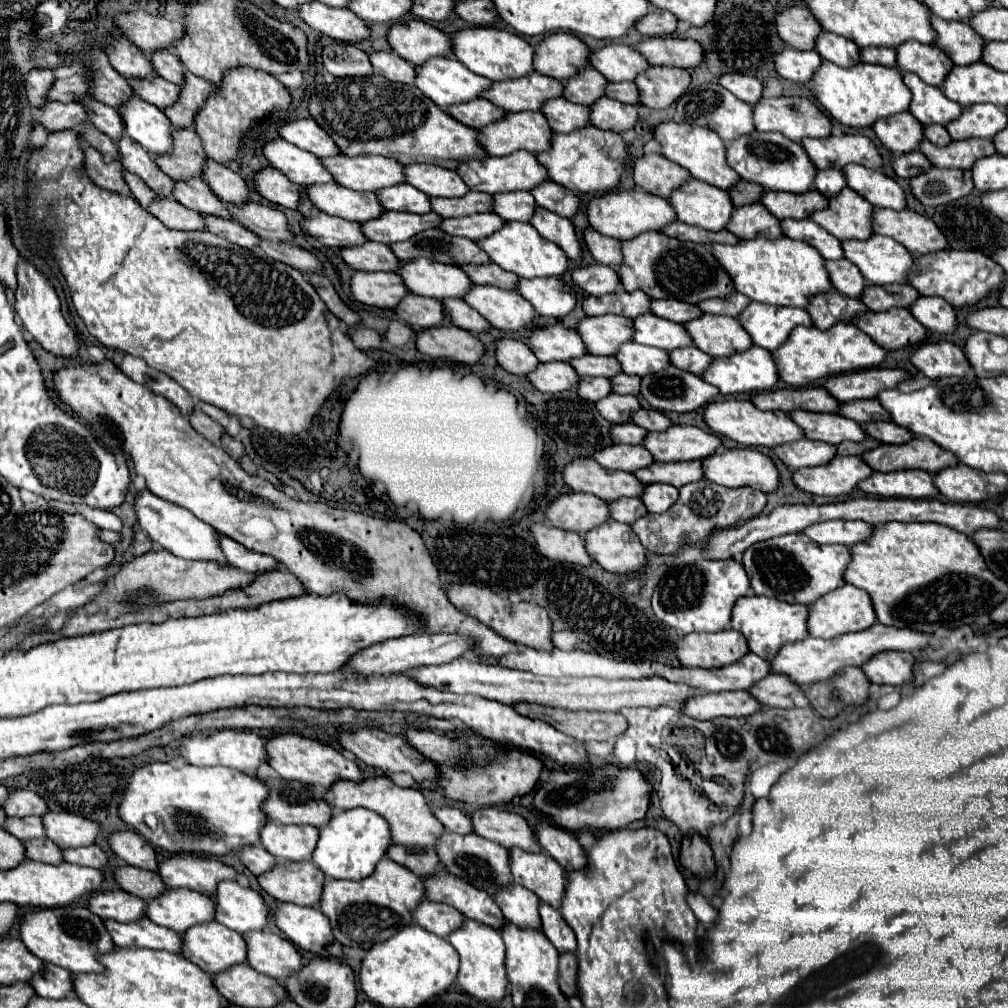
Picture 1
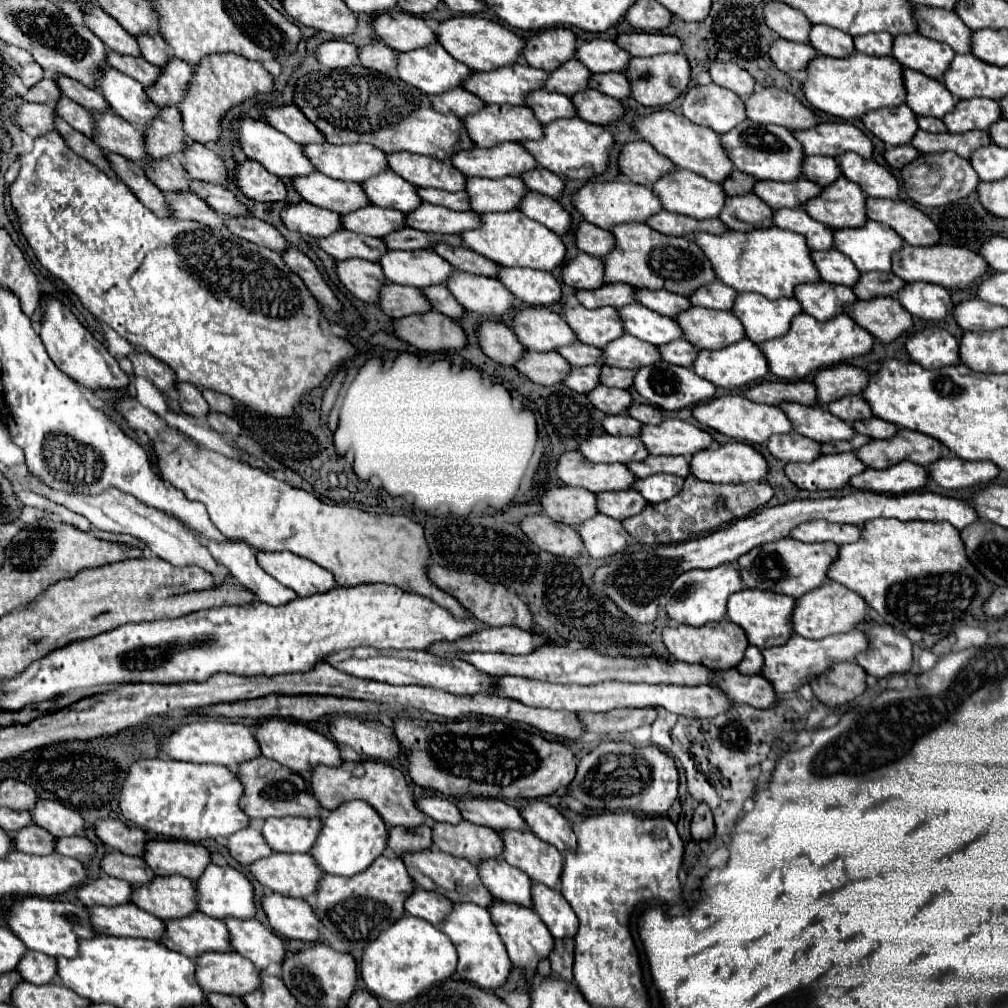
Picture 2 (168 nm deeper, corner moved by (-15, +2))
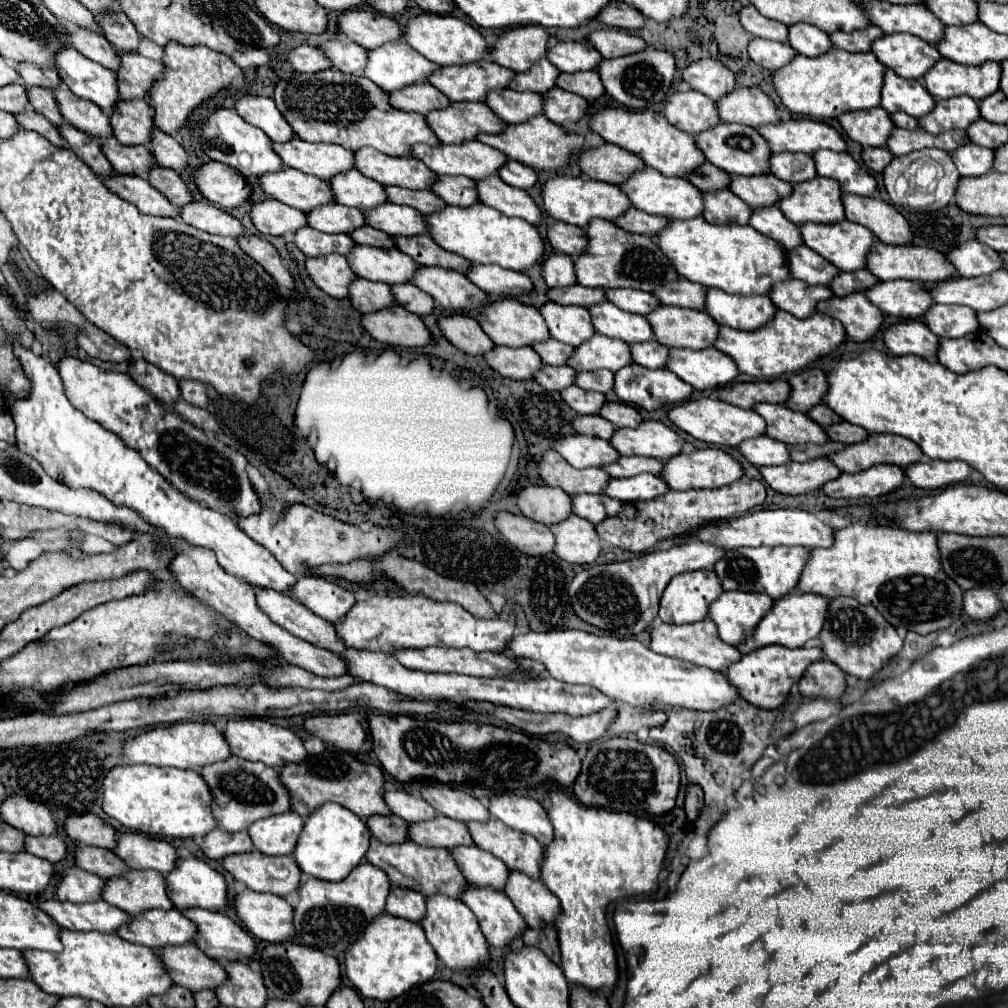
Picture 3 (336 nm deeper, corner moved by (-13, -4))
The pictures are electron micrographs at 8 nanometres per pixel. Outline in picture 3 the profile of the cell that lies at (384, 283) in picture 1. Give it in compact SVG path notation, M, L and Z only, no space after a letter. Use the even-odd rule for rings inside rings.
M337 253L325 257L309 257L305 261L305 271L319 289L341 299L347 297L349 283L355 279L355 273L349 269L347 259Z

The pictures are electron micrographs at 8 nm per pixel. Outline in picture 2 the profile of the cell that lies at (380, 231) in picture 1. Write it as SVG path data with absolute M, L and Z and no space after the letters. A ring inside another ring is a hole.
M375 205L347 213L341 219L343 227L347 227L349 231L371 237L385 237L391 231L399 231L407 225L407 215L403 211L387 211Z

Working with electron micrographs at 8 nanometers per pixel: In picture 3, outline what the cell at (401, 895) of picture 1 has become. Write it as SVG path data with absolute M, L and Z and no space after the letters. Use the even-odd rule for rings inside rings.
M367 861L357 865L349 877L337 883L309 877L299 887L299 903L293 907L293 925L299 941L307 947L333 955L337 961L343 961L349 943L361 937L365 923L385 911L389 887L387 875Z

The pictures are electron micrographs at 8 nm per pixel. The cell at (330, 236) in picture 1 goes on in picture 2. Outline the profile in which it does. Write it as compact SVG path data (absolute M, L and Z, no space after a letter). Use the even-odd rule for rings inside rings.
M297 203L289 205L281 211L281 219L291 231L299 231L309 237L325 237L333 235L333 231L341 231L343 223L339 223L339 213L327 211L323 207L315 207L311 203Z

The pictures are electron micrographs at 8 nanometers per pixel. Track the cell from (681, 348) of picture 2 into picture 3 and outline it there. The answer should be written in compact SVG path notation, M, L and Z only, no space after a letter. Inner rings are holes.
M643 341L641 345L629 345L633 361L647 369L661 369L667 361L667 347L657 341Z

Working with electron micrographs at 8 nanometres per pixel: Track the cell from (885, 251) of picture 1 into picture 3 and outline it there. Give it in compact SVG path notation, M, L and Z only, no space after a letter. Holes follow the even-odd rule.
M847 219L837 221L837 223L803 223L799 225L803 243L817 251L821 257L825 257L829 263L833 263L839 271L857 271L865 267L865 255L869 253L869 247L875 243L875 237L869 229L865 229L863 225L851 223Z

